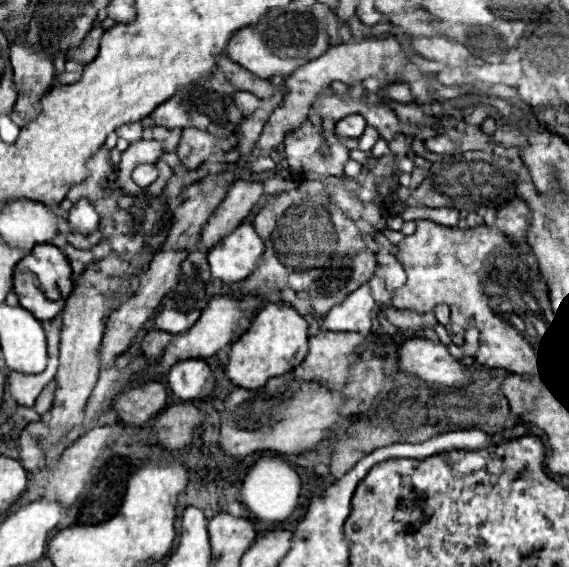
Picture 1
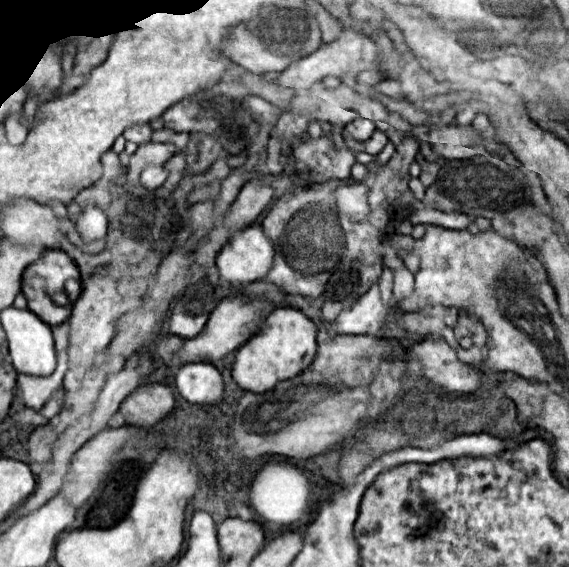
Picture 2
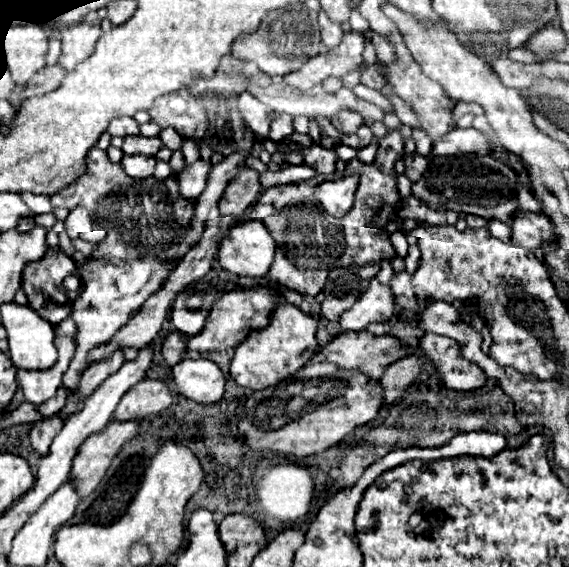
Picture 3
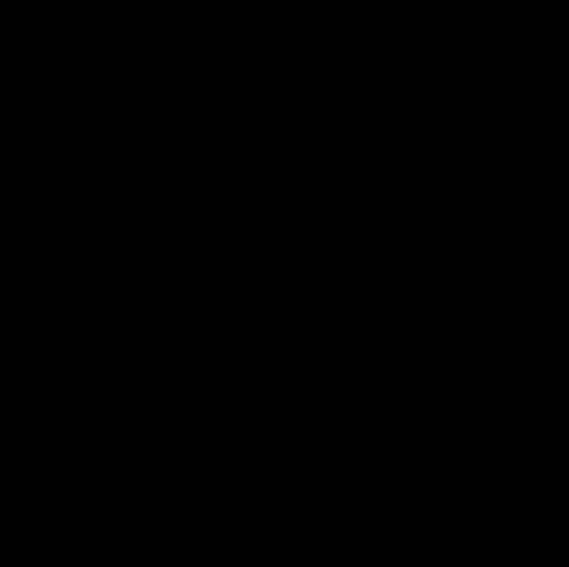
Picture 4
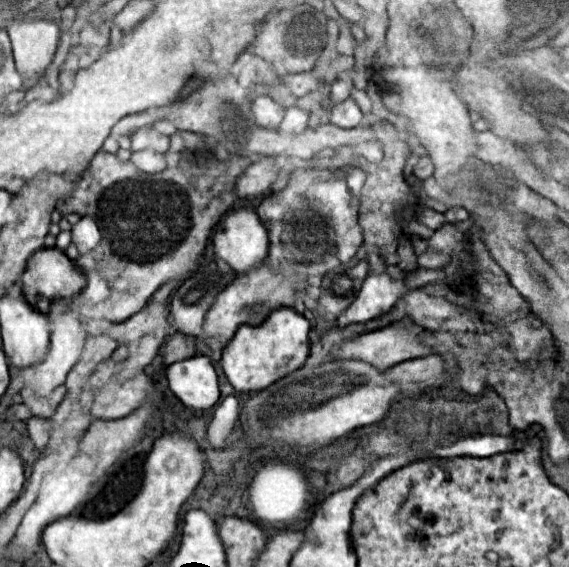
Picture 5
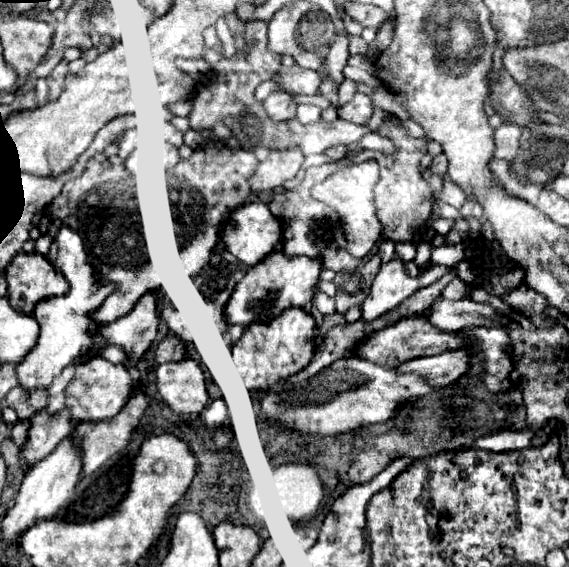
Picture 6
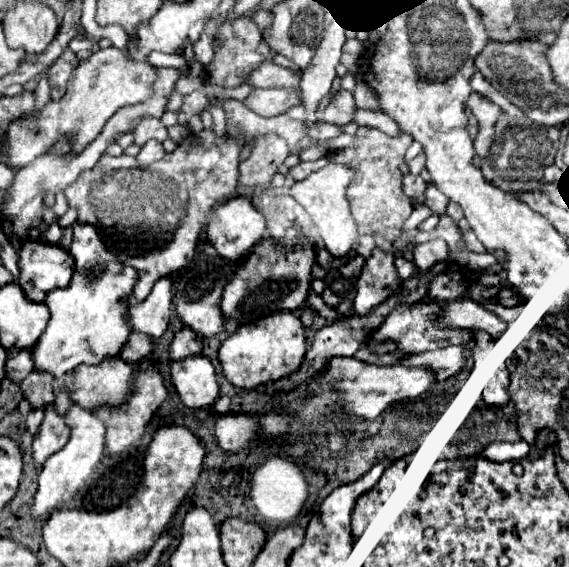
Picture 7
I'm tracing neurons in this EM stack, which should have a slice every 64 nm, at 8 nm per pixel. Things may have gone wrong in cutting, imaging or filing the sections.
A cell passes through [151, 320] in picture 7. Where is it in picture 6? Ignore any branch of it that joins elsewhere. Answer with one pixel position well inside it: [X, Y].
[136, 332]

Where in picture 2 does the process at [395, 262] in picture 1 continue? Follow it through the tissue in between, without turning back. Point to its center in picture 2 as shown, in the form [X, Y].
[404, 280]

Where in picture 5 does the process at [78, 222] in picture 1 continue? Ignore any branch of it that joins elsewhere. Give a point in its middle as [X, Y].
[87, 238]

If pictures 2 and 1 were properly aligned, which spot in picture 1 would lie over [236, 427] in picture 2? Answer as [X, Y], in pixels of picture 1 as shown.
[228, 423]

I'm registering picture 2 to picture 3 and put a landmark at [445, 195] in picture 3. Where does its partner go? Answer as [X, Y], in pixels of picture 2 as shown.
[460, 199]

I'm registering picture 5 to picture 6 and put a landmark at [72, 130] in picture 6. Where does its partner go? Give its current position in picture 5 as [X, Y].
[87, 126]

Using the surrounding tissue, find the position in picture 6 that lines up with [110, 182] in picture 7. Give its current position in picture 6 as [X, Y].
[99, 193]

